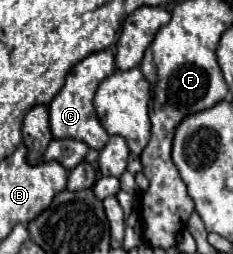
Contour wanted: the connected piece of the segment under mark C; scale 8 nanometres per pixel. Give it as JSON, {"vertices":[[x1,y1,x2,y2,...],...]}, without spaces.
{"vertices":[[102,50,102,52,94,52,90,56,86,56,84,60,80,60,68,74,62,90,56,94,56,98,50,102,48,106,48,114,50,114,50,130,52,130,52,138,56,140,64,140,64,138,72,138,72,140,80,140,84,144,88,144,94,150,104,148,104,144,108,142,108,132,102,128,94,106,92,106,92,98,94,92,98,88,98,84,108,78,114,72,114,54,110,50]]}

